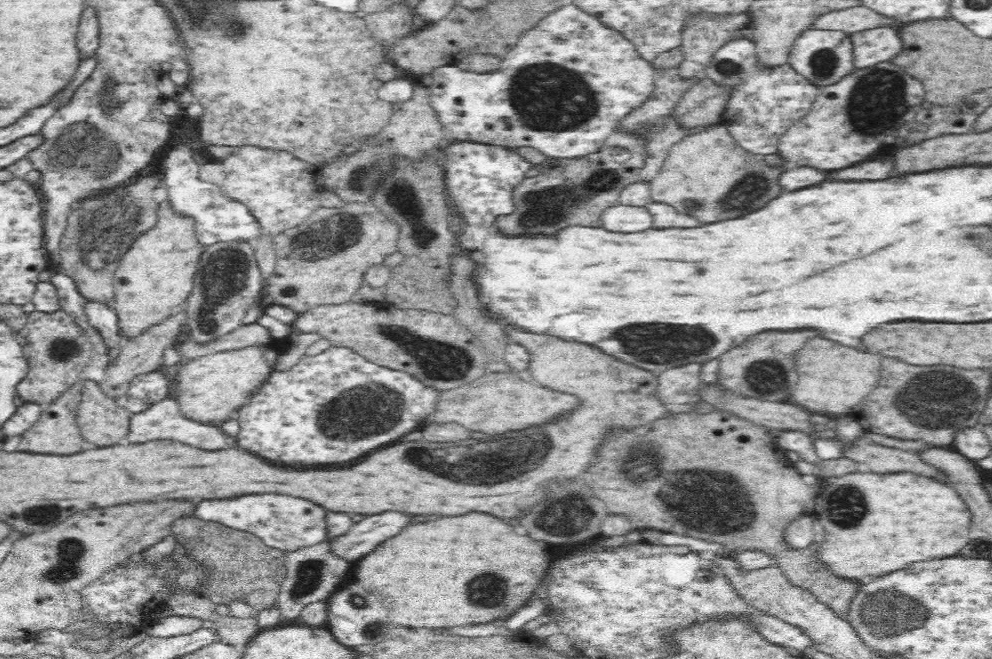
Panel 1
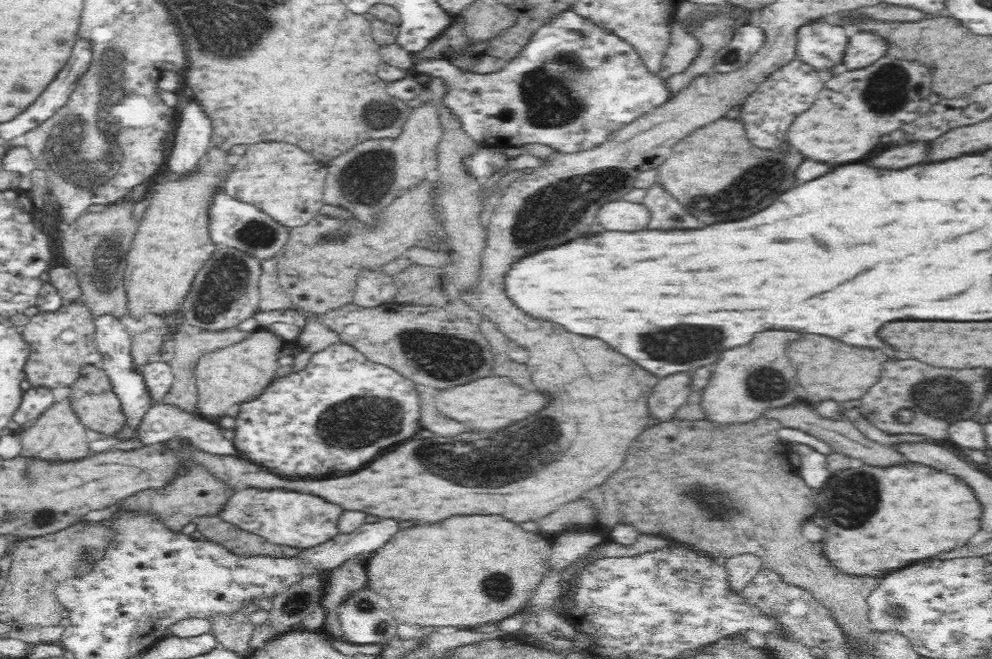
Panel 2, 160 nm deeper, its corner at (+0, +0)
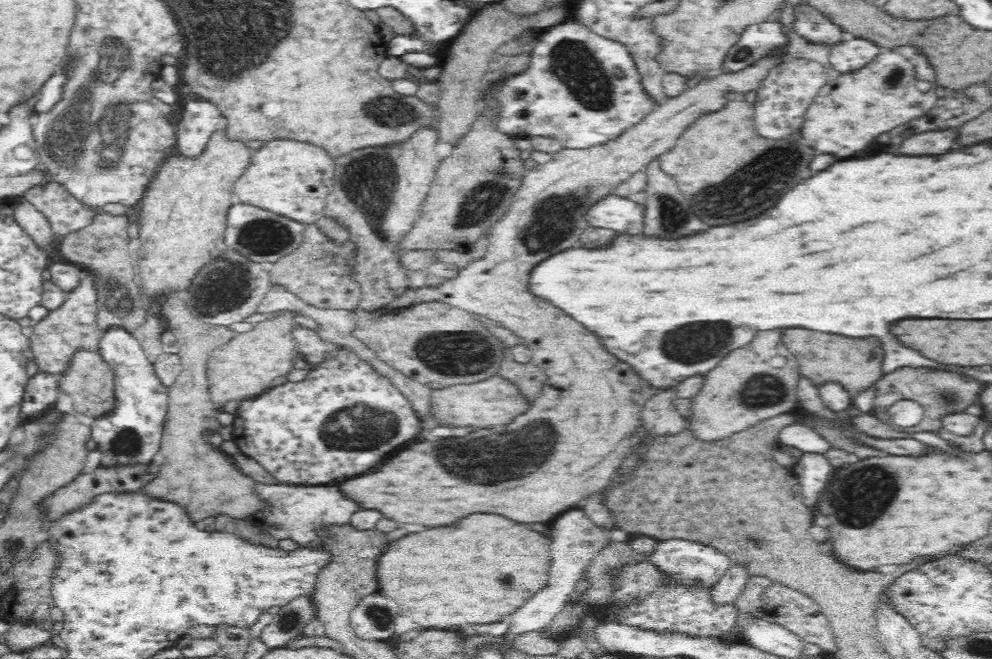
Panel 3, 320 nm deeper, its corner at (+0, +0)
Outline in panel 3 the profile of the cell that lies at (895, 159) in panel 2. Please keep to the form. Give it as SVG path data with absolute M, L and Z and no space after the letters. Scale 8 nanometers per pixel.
M954 132L916 134L916 136L904 140L892 152L896 156L936 156L936 154L944 154L944 152L948 152L952 148L954 136L956 136Z

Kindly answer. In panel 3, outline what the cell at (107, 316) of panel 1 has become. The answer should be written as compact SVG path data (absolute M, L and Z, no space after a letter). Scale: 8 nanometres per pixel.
M112 325L102 332L99 355L113 372L115 398L113 410L100 414L91 422L91 439L98 444L102 453L102 464L132 464L132 462L152 462L159 450L167 414L167 390L156 376L153 364L148 361L142 346L122 325Z

